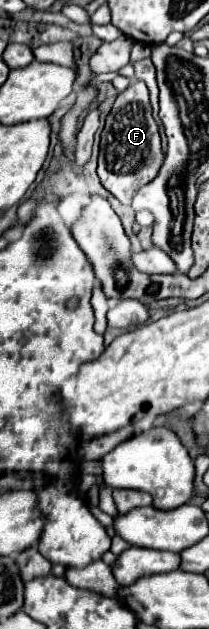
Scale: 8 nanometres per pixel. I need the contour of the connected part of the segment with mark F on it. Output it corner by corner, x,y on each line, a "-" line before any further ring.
133,80
129,88
117,96
101,134
97,174
101,178
101,184
125,206
131,204
141,186
155,180
155,174
159,174
159,166
163,166
159,126
151,112
153,110
149,104
149,90
145,82

